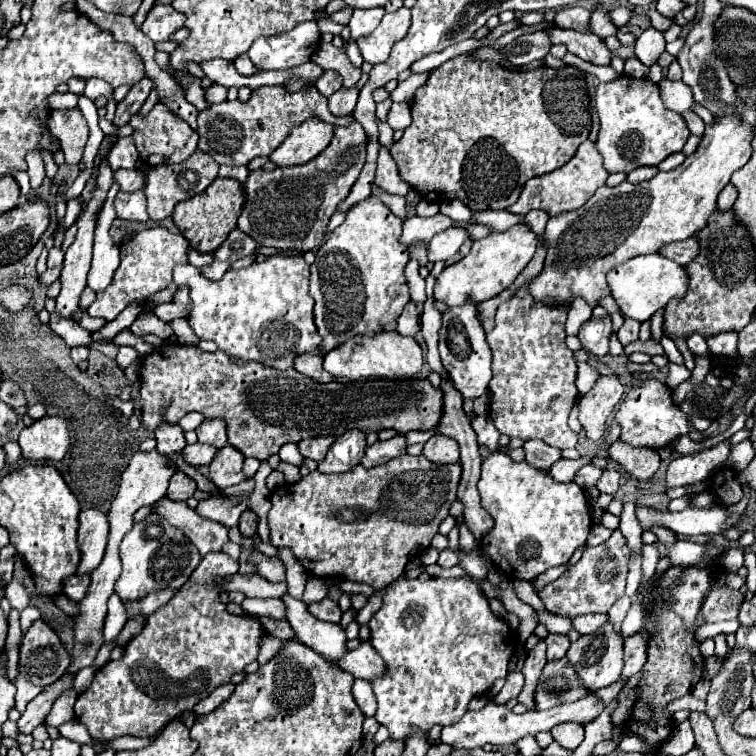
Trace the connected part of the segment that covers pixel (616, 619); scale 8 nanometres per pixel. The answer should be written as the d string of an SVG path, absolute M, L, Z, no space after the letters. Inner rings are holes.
M620 598L620 600L610 608L610 612L608 612L610 622L614 624L614 630L618 630L618 634L620 634L620 636L622 636L620 626L622 626L622 622L624 622L624 618L626 618L628 608L630 608L630 602L626 602L626 598Z

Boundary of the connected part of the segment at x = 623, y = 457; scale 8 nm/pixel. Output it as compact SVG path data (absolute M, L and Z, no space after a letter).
M614 442L608 450L608 458L620 464L636 480L649 481L659 467L661 459L657 450L647 447L634 447L626 442Z

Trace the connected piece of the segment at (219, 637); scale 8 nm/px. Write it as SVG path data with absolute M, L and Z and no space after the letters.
M224 552L206 554L184 588L166 606L158 608L152 616L146 618L140 634L126 644L124 656L96 670L90 688L86 688L86 692L82 692L74 704L76 720L88 728L92 738L112 740L124 734L152 738L164 728L164 724L178 718L184 710L192 710L220 684L230 682L234 674L242 672L250 662L256 662L260 642L266 636L266 628L254 616L236 616L226 612L226 606L220 602L223 589L218 582L238 570L238 561L230 560Z

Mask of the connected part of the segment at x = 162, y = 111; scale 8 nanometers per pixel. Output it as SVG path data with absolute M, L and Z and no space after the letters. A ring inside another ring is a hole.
M158 102L146 116L134 114L128 122L132 126L132 140L138 148L140 162L144 166L158 166L158 164L178 164L184 162L190 154L196 152L198 134L172 110L168 110L162 102Z

